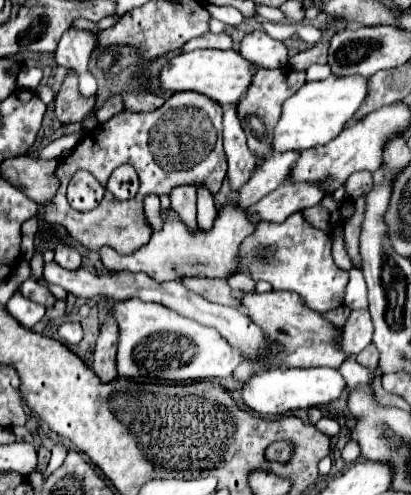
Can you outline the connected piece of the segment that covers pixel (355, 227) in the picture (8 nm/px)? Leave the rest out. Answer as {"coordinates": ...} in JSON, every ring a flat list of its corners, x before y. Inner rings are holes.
{"coordinates":[[357,198,353,202,355,212,353,216,345,222,345,244,347,244,347,252,353,260,353,266,361,268,361,256,359,256,359,228,363,222,363,212,365,212,365,198]]}

